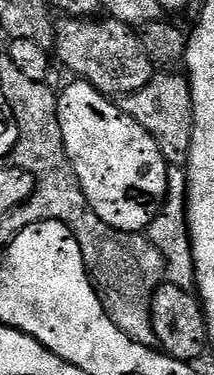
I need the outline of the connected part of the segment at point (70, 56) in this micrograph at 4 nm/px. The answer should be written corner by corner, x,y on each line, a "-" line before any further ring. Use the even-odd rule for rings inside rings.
68,20
63,23
62,28
56,31
56,41
54,43
54,54
68,70
73,70
77,79
89,82
100,94
109,96
123,96
133,94
146,84
154,76
154,67
150,56
146,56
146,48
140,43
140,35
133,27
126,25
125,22
114,22
111,20

